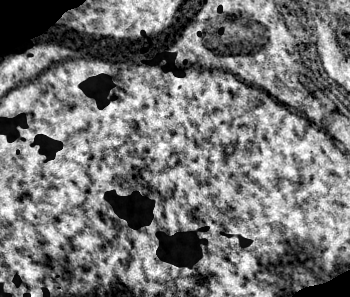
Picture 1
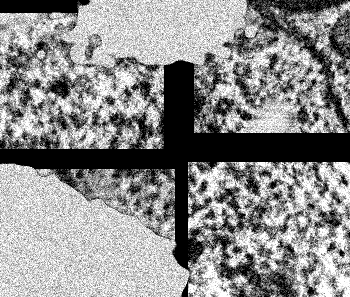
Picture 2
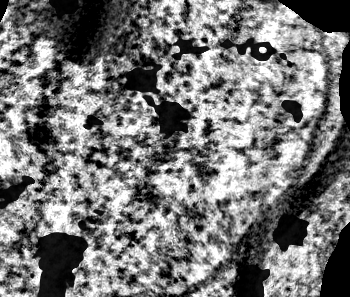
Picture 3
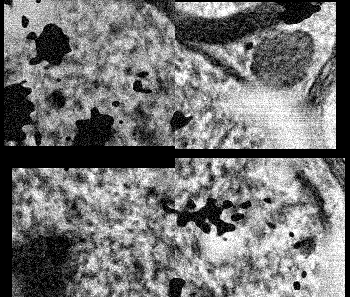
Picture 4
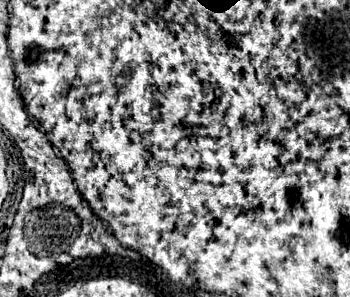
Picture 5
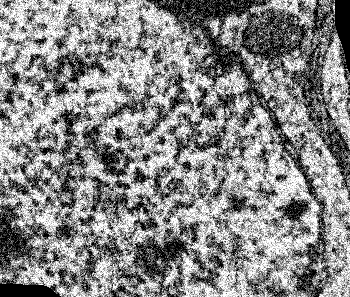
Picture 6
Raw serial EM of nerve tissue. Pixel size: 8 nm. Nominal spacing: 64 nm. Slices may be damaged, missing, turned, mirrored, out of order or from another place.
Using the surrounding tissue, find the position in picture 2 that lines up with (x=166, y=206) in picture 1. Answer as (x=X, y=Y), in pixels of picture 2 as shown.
(x=198, y=172)

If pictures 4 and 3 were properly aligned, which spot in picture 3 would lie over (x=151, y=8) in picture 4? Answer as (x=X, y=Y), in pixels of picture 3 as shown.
(x=280, y=189)

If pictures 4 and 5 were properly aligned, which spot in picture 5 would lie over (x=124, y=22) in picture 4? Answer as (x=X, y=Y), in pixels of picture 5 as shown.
(x=214, y=269)

